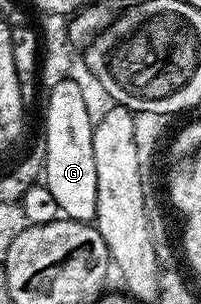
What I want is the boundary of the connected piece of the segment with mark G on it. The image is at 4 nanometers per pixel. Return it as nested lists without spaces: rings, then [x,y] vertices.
[[[74,77],[66,78],[45,92],[46,95],[46,163],[44,185],[65,218],[78,222],[95,222],[96,153],[92,153],[95,120],[90,119],[86,95]]]

